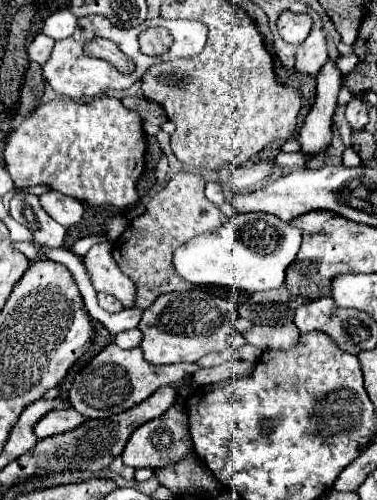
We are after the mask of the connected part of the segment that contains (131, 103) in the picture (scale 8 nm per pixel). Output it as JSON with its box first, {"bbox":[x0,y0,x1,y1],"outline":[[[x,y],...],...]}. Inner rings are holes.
{"bbox":[122,97,168,137],"outline":[[[128,97],[128,99],[122,99],[122,103],[124,103],[124,107],[140,113],[140,117],[144,121],[144,131],[150,137],[156,137],[160,133],[162,125],[168,121],[164,109],[158,103],[150,101],[150,99],[144,99],[144,97]]]}

